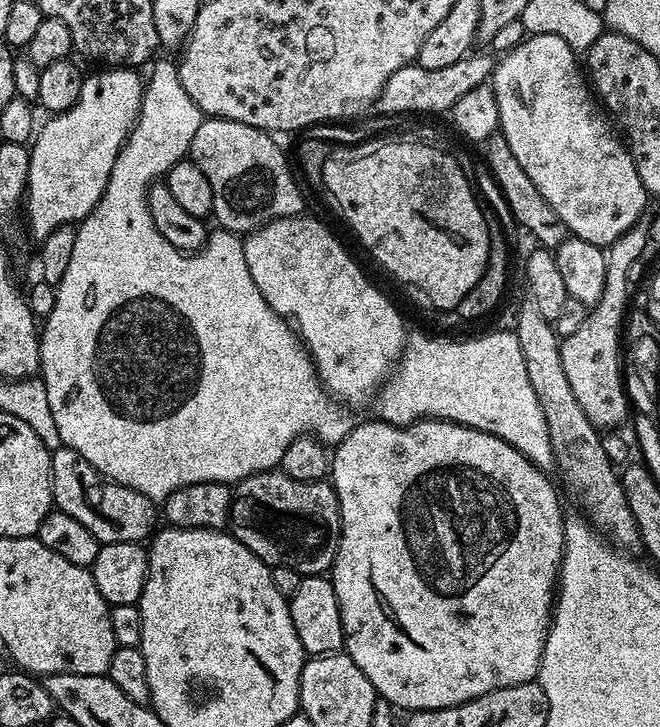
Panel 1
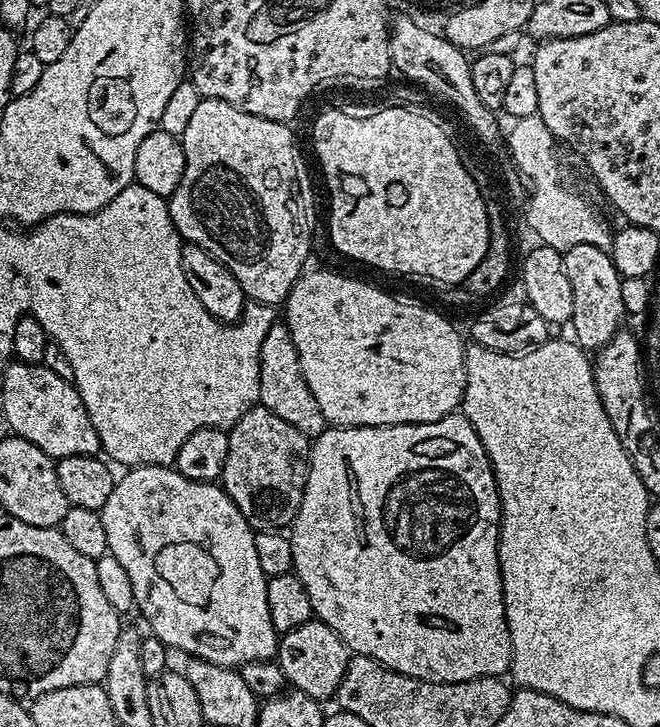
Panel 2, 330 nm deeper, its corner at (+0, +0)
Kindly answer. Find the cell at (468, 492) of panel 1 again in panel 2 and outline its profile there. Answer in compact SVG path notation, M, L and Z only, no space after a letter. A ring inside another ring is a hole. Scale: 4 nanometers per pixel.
M453 414L442 418L438 422L429 424L387 424L386 426L374 426L373 428L338 428L325 427L322 435L315 437L310 448L308 458L308 477L302 494L302 506L298 510L296 519L290 525L292 549L294 550L294 562L292 567L295 576L306 586L306 594L310 594L312 614L315 619L321 620L330 630L334 630L342 638L342 642L348 647L349 653L357 656L369 656L378 661L382 666L394 670L398 674L406 674L410 678L429 680L435 684L457 684L483 676L503 677L512 666L512 643L510 642L510 630L504 617L504 591L502 590L502 574L500 573L500 559L498 558L498 546L500 545L500 495L496 479L492 473L492 463L470 422L462 414Z

